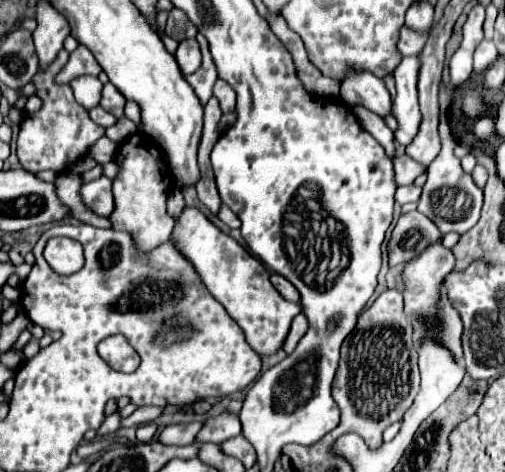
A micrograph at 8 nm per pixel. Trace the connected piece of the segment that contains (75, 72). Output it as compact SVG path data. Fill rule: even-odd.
M77 46L75 52L71 52L71 58L67 66L57 76L57 82L71 82L79 76L99 76L103 70L97 64L97 60L89 60L89 50L85 46Z

